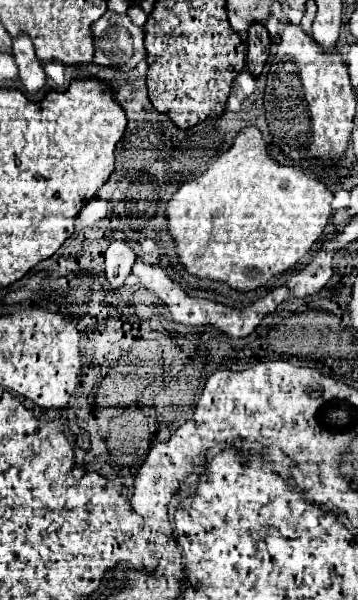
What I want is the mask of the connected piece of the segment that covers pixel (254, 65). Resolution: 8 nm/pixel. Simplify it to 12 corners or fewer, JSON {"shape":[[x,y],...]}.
{"shape":[[262,23],[248,29],[246,67],[260,75],[268,59],[270,35]]}

